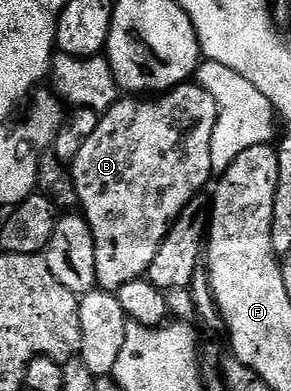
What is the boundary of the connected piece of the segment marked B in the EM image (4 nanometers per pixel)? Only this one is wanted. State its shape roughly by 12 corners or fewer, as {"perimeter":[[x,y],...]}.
{"perimeter":[[188,80],[110,106],[69,166],[98,289],[146,275],[213,178]]}

